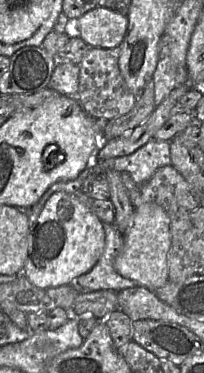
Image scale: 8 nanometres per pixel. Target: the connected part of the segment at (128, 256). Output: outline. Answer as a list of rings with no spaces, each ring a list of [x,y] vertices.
[[[144,203],[134,210],[132,223],[124,232],[124,244],[114,261],[115,270],[155,293],[168,281],[168,252],[171,247],[170,216],[155,203]]]

